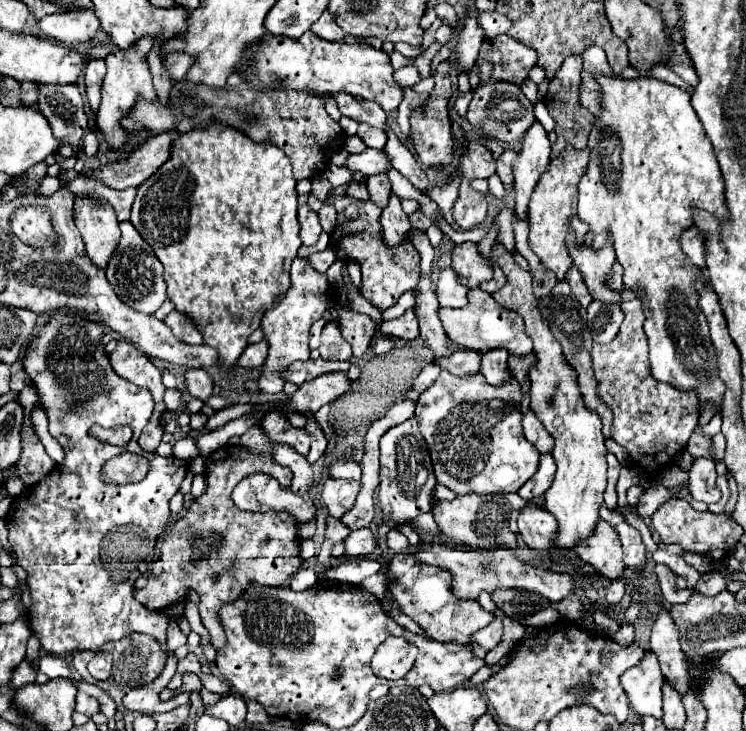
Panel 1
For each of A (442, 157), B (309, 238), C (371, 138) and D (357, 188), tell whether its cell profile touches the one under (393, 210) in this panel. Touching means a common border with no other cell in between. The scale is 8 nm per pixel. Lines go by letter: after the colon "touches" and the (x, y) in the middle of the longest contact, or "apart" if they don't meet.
A: apart
B: apart
C: apart
D: apart

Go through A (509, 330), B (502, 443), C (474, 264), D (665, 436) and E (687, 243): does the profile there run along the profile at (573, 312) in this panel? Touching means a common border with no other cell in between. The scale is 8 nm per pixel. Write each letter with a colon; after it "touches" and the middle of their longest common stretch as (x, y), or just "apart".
A: apart
B: apart
C: apart
D: touches (596, 391)
E: apart

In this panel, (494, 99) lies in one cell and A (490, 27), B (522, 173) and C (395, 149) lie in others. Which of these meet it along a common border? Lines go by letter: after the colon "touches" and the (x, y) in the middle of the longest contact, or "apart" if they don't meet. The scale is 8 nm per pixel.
A: apart
B: touches (526, 129)
C: apart

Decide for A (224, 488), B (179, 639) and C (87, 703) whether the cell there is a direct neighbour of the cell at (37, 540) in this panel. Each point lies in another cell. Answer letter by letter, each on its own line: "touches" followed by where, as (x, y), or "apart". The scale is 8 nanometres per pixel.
A: touches (143, 604)
B: touches (165, 633)
C: apart

